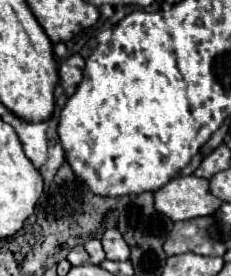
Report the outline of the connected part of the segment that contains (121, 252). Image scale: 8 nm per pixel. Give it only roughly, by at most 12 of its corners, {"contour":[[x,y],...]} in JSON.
{"contour":[[116,228],[104,232],[108,260],[128,260],[128,244]]}

